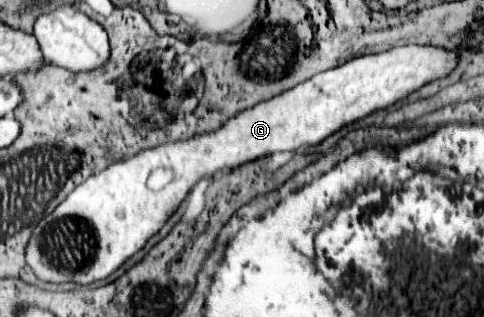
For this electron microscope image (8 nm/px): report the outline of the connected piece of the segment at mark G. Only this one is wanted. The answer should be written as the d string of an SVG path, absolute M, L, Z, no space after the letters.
M403 45L393 47L383 53L363 55L357 59L347 61L345 65L327 69L301 85L263 101L237 117L229 119L221 129L209 135L195 135L189 141L179 143L165 143L155 149L145 149L135 157L113 163L101 173L91 175L79 187L75 187L67 199L47 217L43 217L37 227L33 229L33 237L27 245L27 265L41 281L51 283L79 283L89 285L93 281L109 277L127 257L137 253L145 241L161 229L165 219L177 209L183 197L195 187L195 183L205 173L221 173L223 169L239 167L247 161L253 161L263 155L271 155L275 151L295 151L301 145L317 145L341 127L359 121L379 109L387 109L397 101L405 99L413 91L421 89L423 85L447 77L459 63L459 53L449 51L443 47L429 47L429 45Z

